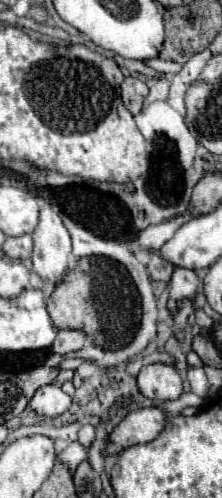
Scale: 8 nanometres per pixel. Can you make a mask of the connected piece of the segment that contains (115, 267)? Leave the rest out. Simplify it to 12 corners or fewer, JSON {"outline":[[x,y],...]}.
{"outline":[[83,257],[55,285],[55,327],[131,343],[141,301],[123,265]]}

